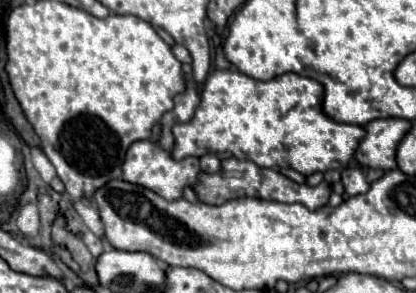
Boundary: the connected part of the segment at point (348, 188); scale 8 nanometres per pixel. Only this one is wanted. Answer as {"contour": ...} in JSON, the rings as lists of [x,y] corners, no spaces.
{"contour":[[[359,167],[343,169],[341,171],[341,183],[343,183],[347,195],[361,195],[361,193],[367,193],[367,189],[369,189],[365,173]]]}

